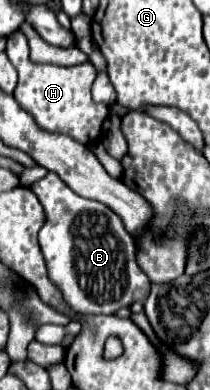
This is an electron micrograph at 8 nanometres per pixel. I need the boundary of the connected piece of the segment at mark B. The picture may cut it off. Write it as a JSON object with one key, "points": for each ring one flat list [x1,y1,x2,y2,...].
{"points":[[49,172,45,178,31,186,41,206,45,208,47,222,39,232,39,246,43,246,43,256,47,260,49,278,63,292,67,304,77,314,115,314,123,306,133,302,145,302,149,294,149,278,137,266,135,260,135,238,129,236,121,218,101,202,93,202,77,196,57,174]]}

